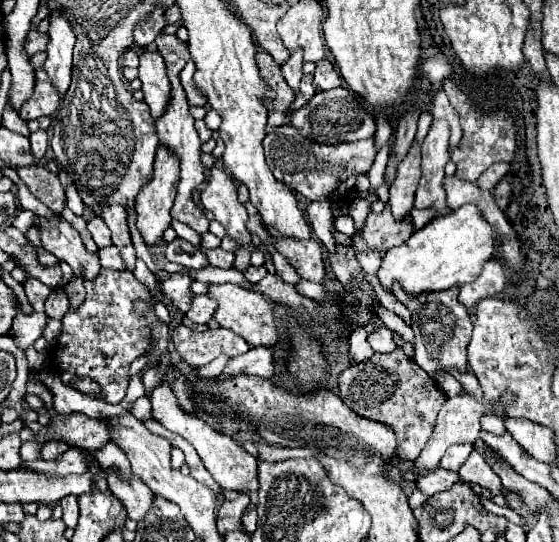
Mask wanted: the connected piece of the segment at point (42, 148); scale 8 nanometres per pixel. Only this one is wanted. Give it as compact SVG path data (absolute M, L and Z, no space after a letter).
M35 131L35 133L29 135L29 139L31 139L31 155L35 159L41 159L47 153L47 147L49 147L47 131Z

